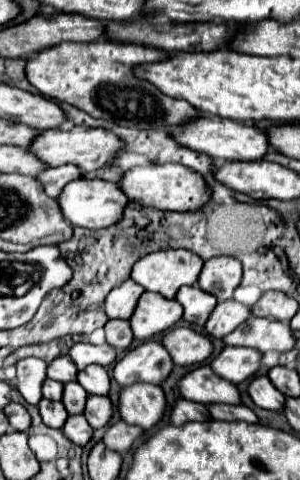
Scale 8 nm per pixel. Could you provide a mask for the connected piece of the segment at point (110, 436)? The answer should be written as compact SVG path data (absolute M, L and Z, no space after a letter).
M124 420L112 424L104 436L104 444L110 448L110 450L116 450L116 452L128 452L134 444L136 438L140 438L144 434L142 428L138 426L132 426L132 424L126 424Z

